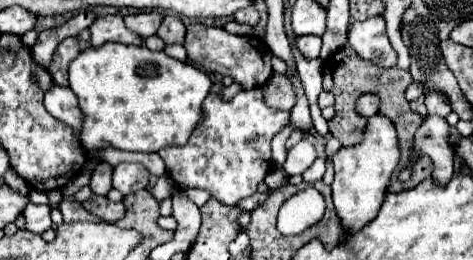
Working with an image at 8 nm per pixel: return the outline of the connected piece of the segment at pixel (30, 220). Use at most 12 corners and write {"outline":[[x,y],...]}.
{"outline":[[27,205],[25,229],[41,235],[51,227],[49,205]]}

